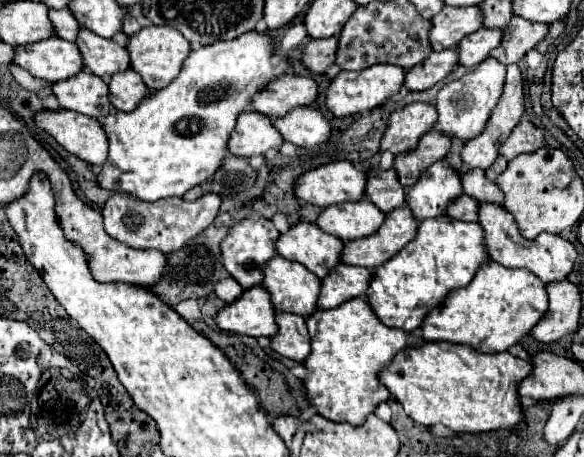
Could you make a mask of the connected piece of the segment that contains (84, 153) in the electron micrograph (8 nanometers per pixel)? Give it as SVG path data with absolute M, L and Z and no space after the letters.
M72 110L38 112L36 124L52 134L68 152L94 166L104 166L108 158L108 136L104 126L90 116Z

